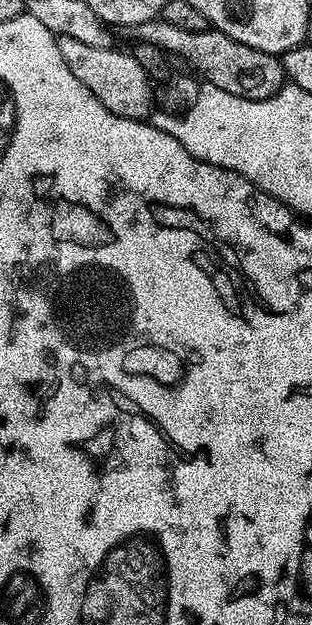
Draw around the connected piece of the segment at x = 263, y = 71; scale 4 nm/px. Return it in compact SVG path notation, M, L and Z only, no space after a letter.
M158 18L131 26L127 29L127 36L133 42L147 43L157 46L163 52L179 54L194 73L197 71L202 76L200 79L204 83L219 86L219 90L227 90L227 94L235 94L239 98L266 100L287 83L284 66L278 57L263 50L255 50L243 42L235 42L235 38L216 30L183 30L163 18Z

